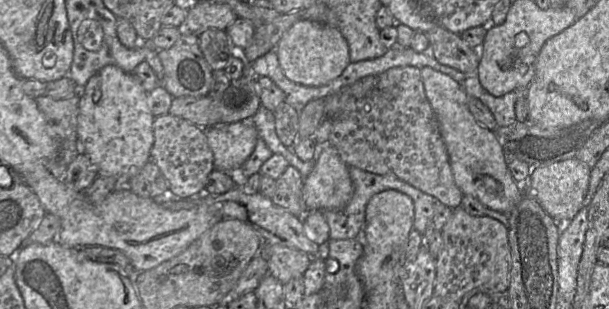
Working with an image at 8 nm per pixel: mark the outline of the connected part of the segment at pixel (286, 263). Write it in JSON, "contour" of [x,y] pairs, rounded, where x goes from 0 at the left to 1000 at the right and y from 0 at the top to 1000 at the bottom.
{"contour":[[[430,790],[427,816],[438,845],[440,883],[463,919],[496,900],[509,851],[501,816],[460,790]]]}

